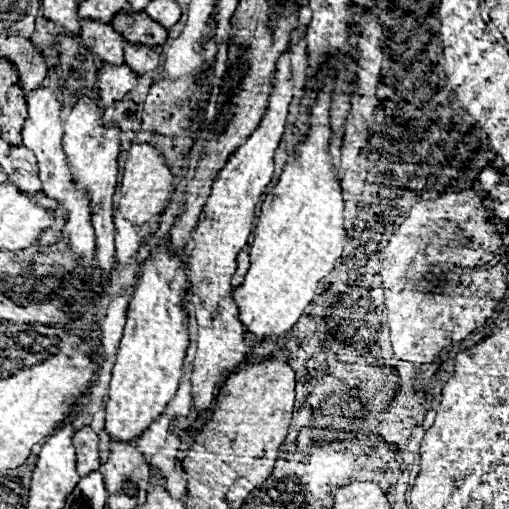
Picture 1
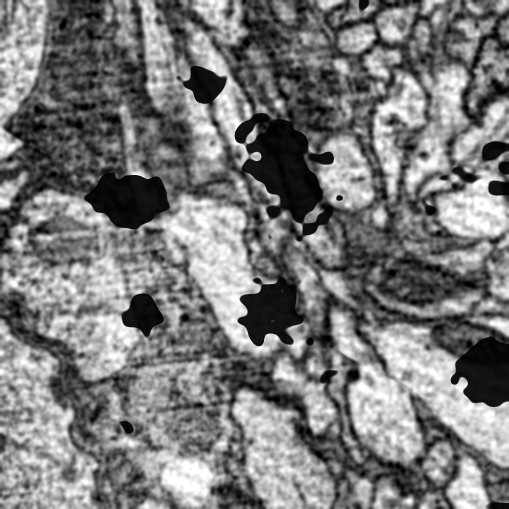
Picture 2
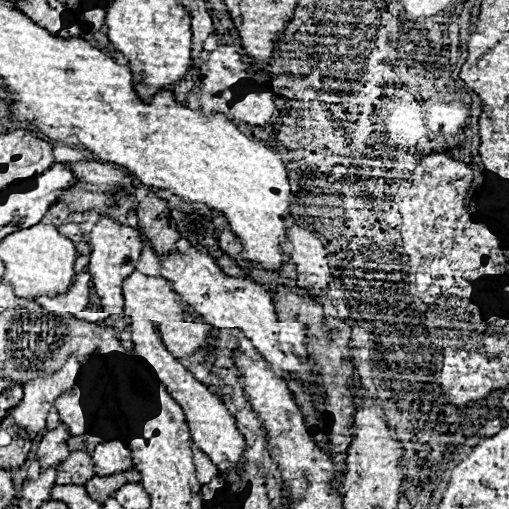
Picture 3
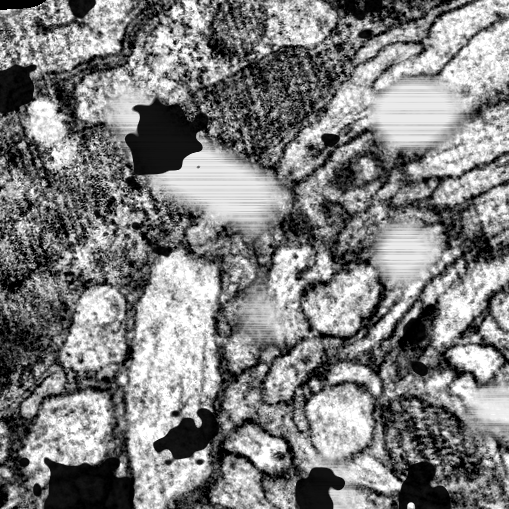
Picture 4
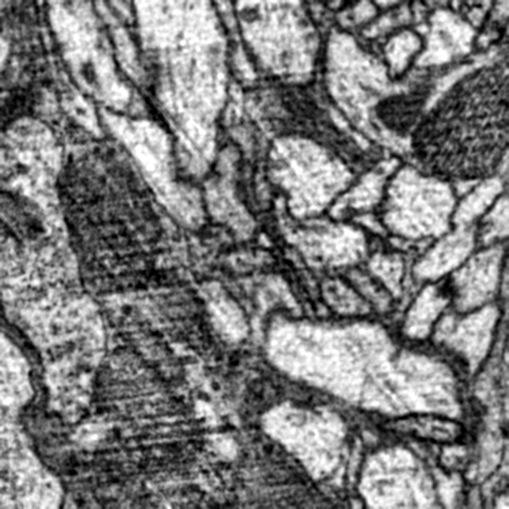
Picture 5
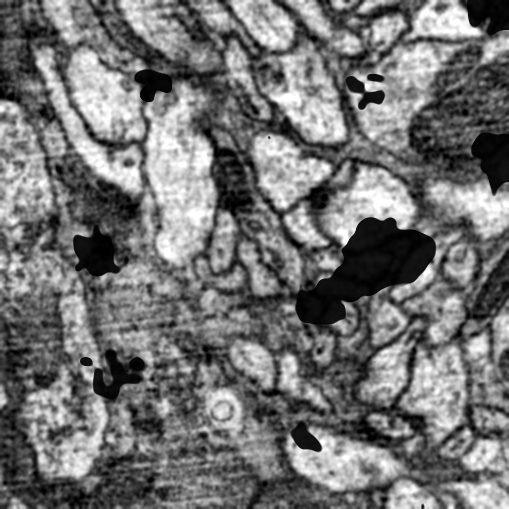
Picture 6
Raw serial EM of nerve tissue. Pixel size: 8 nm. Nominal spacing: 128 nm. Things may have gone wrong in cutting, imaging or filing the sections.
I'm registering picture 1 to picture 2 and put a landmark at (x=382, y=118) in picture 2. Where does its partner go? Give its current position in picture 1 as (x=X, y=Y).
(x=115, y=125)

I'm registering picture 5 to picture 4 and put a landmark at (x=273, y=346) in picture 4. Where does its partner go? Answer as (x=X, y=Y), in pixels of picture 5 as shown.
(x=348, y=255)

